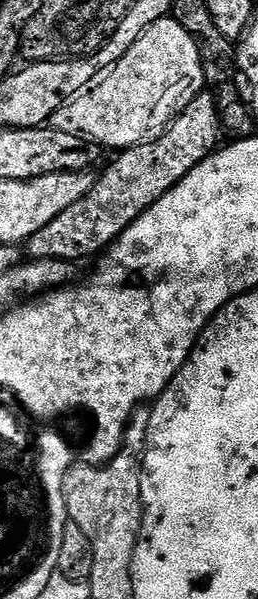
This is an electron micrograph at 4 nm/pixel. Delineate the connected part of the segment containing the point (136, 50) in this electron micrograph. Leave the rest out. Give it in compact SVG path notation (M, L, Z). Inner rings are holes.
M171 16L148 26L118 58L121 59L112 63L109 75L106 73L100 80L94 81L88 89L70 98L54 112L52 129L81 134L98 142L102 148L109 149L110 146L113 152L120 152L131 146L142 145L168 130L169 123L181 115L183 108L187 108L187 104L191 104L191 100L195 100L195 96L202 93L206 85L195 40L187 32L187 28L183 28L183 24L179 24Z

